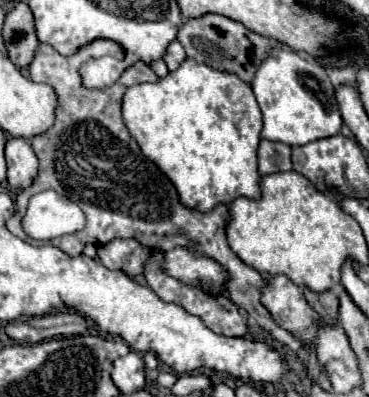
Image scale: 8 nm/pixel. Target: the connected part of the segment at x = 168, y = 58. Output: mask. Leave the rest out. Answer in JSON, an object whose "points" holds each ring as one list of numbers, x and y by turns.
{"points":[[174,40,174,42,170,42,170,44,168,44,168,48,166,48,166,54,164,54,164,62,168,64,168,70,178,68,178,64,180,64,184,58,186,58,184,48,182,48,176,40]]}

